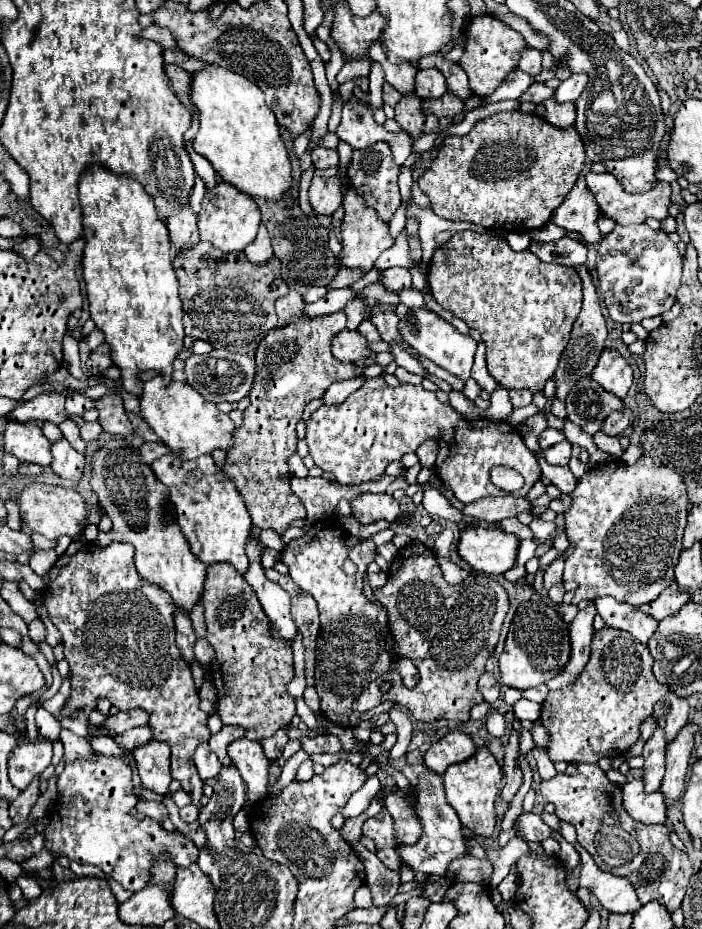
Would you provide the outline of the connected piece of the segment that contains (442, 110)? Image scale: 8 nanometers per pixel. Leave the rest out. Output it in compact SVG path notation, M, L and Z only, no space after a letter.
M446 91L444 97L440 97L436 101L424 101L422 107L424 107L424 115L434 113L438 117L460 117L462 109L464 109L464 103L460 101L460 97Z

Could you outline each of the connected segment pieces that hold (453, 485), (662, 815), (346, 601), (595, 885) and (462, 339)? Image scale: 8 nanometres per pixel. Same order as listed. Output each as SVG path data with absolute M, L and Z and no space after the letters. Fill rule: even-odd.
M374 377L342 405L322 405L306 421L306 443L314 463L322 471L334 473L336 481L342 485L360 485L382 477L388 463L398 461L404 453L414 453L428 437L434 437L440 447L436 473L462 503L508 495L494 487L488 477L494 465L506 465L524 477L526 483L520 489L520 497L526 497L540 477L540 465L534 453L524 445L524 439L512 425L492 423L488 419L466 421L450 403L440 403L436 393L426 391L422 385L404 383L400 387L390 387L382 377Z
M642 777L628 781L622 787L622 803L628 815L640 823L666 823L666 801L660 791L646 793Z
M334 517L316 521L312 531L292 539L282 551L282 563L288 565L292 581L318 603L320 633L316 641L316 691L320 697L320 709L344 727L354 727L356 723L370 719L370 713L354 711L352 701L368 687L368 683L376 681L380 673L398 671L406 687L418 683L418 669L408 661L408 657L396 657L394 653L390 657L396 643L388 629L388 613L384 613L382 605L374 605L364 597L364 575L374 557L376 547L370 539L358 541L352 547L346 545L346 533ZM346 559L356 563L358 571L354 575L344 573L342 565Z
M580 847L578 853L582 865L580 885L590 889L604 909L608 909L610 913L636 913L642 907L636 891L632 889L632 883L626 877L602 871L584 847Z
M428 307L410 309L404 317L400 317L398 329L400 329L402 339L410 347L414 347L422 357L430 359L438 367L442 367L448 373L460 377L462 381L468 381L470 379L472 363L474 363L474 353L476 353L476 341L470 335L458 333L448 321L444 321L440 315L436 315Z

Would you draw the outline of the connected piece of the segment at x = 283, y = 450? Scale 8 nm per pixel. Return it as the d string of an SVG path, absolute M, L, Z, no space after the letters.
M344 311L316 317L312 321L296 321L266 333L254 353L256 381L248 393L250 407L244 411L242 425L234 431L224 473L234 479L250 511L252 523L260 529L272 527L278 533L284 533L290 521L306 517L302 501L288 485L290 471L286 461L292 453L296 453L296 423L300 421L302 409L308 401L324 397L326 389L336 381L362 377L366 369L356 367L354 363L344 365L332 357L332 337L336 337L342 329L346 329Z

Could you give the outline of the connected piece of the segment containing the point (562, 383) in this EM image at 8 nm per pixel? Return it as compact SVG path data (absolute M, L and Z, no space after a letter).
M579 265L576 267L578 275L582 277L582 283L584 283L584 303L582 303L582 311L574 323L574 329L572 329L572 337L560 357L560 365L556 369L556 397L558 399L566 399L570 387L584 375L590 375L592 369L596 367L598 363L598 357L604 349L604 341L606 341L606 319L602 315L602 309L600 309L600 301L598 301L598 295L596 295L596 287L594 287L594 281L592 281L592 273L586 265Z

